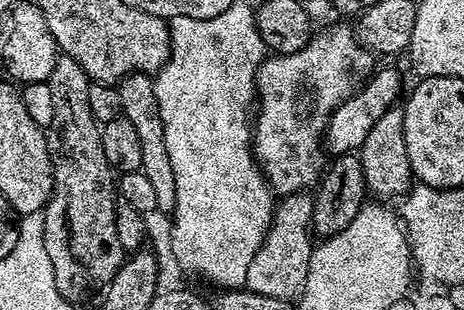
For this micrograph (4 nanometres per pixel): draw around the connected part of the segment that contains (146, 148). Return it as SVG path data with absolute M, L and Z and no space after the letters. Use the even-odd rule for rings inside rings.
M128 73L124 79L116 82L115 88L119 91L119 103L124 117L135 127L139 134L139 152L143 154L140 172L147 175L155 190L158 210L165 215L172 214L177 206L175 199L175 171L171 167L171 155L167 155L167 139L163 139L163 115L159 115L159 99L155 99L155 83L153 77L148 73Z

